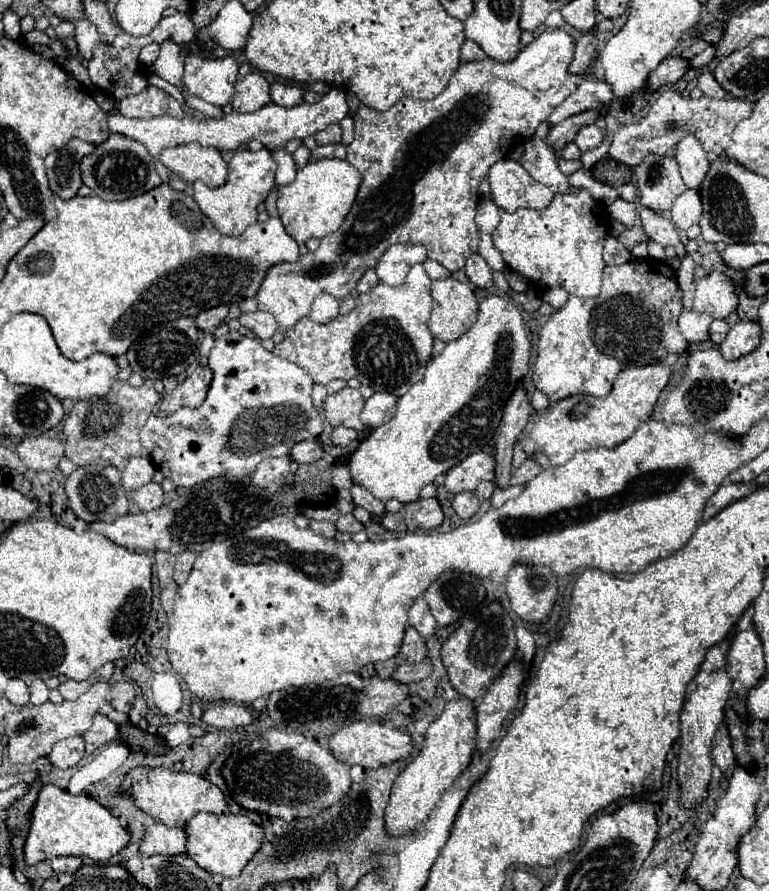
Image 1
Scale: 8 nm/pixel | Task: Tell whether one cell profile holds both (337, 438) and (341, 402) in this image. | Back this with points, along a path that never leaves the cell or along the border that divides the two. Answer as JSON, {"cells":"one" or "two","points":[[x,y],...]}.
{"cells":"two","points":[[329,428],[344,426],[345,428],[352,428],[353,430],[356,430],[358,433],[360,433]]}

